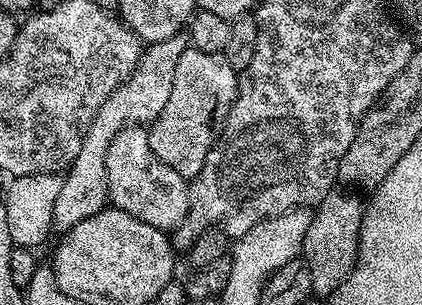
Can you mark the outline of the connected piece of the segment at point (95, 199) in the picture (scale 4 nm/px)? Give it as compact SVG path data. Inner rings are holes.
M185 34L163 38L163 42L148 45L124 84L112 92L103 106L99 106L83 138L83 146L79 146L79 154L75 154L64 173L59 186L59 198L55 198L52 227L58 228L58 233L64 234L71 226L83 222L83 218L99 214L109 204L105 152L124 128L148 126L155 118L159 118L159 114L163 114L163 106L167 106L167 98L175 82L175 66L179 66L179 58L183 58L188 47L189 37Z

